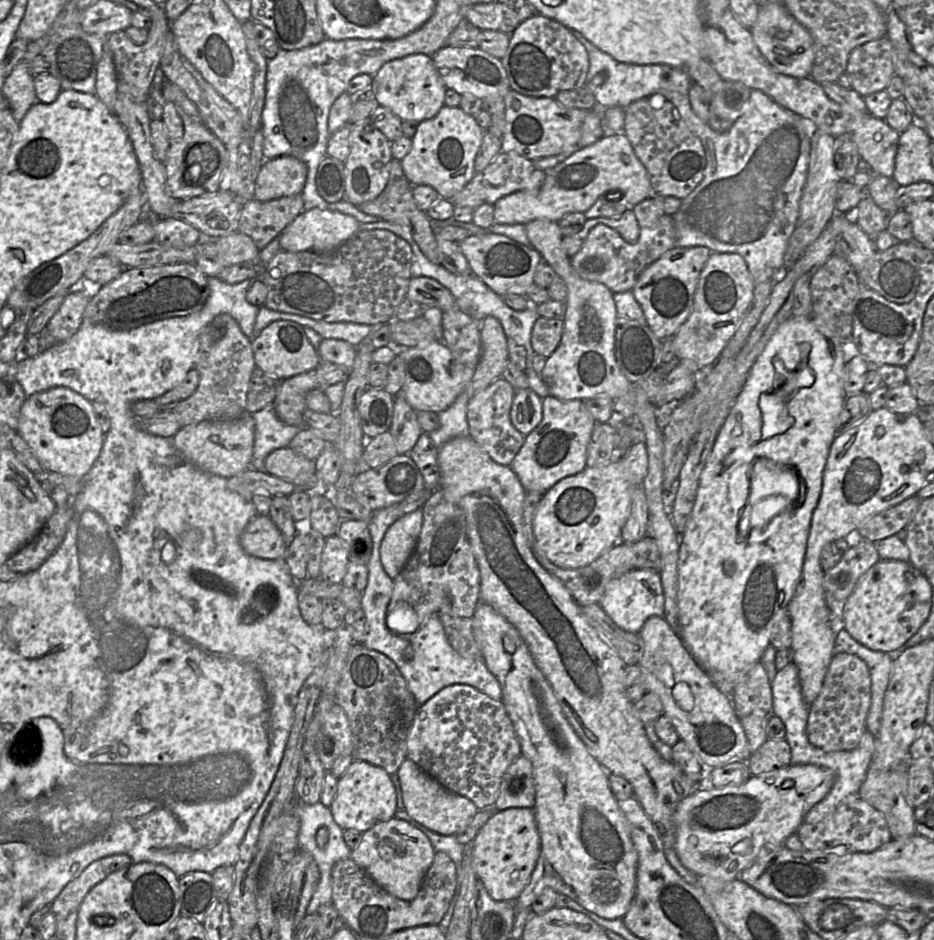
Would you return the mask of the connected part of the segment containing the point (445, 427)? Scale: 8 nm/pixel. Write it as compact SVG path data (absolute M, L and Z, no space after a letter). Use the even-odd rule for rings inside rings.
M463 391L448 409L438 413L439 427L428 433L437 449L453 438L469 436L467 422L469 399L469 392Z

